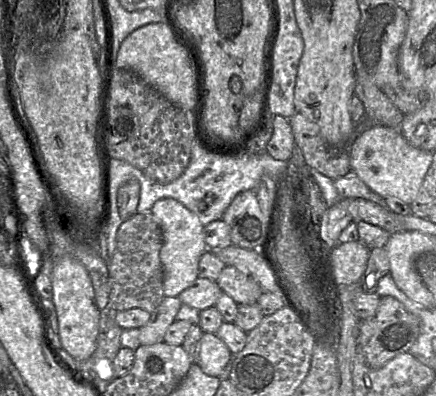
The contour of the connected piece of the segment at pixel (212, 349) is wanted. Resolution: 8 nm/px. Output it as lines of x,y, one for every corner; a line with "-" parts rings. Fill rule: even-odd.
203,333
195,363
205,374
219,378
226,376
232,357
231,351
216,334

